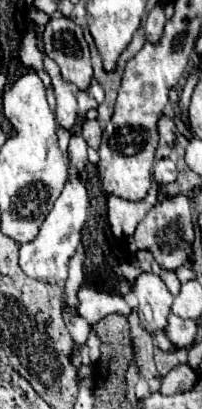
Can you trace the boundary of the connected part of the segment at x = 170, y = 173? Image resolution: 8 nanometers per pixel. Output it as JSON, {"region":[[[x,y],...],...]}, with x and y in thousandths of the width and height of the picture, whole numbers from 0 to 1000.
{"region":[[[817,384],[817,389],[787,389],[757,408],[757,433],[777,447],[856,447],[876,438],[876,403],[856,389]]]}

